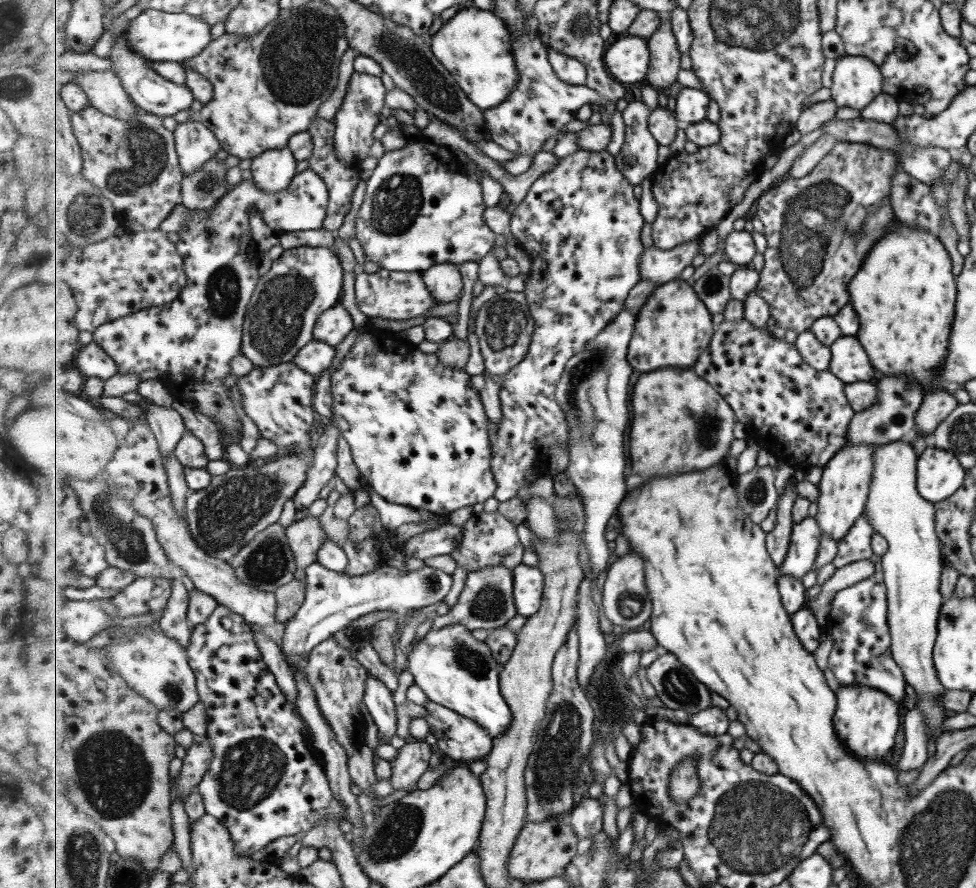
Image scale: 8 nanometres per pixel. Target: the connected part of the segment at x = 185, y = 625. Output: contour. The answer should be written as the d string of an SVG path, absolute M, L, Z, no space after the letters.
M178 576L173 578L170 601L157 621L159 628L163 629L167 636L176 638L185 648L190 645L193 626L188 620L189 599L190 594L187 593L185 584Z

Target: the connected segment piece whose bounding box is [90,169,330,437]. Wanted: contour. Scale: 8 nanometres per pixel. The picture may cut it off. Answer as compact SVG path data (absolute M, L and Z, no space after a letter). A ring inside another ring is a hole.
M307 169L297 173L291 186L284 191L268 193L262 191L253 180L241 181L233 187L213 208L213 212L202 210L191 211L191 215L178 230L180 239L176 247L180 255L184 257L184 269L188 275L188 283L181 291L179 298L172 303L161 306L144 308L139 312L102 324L90 336L109 356L112 356L118 364L119 373L147 372L155 369L159 379L170 377L179 386L181 397L186 402L191 402L197 410L205 413L211 420L217 420L219 427L225 428L222 432L233 437L241 436L241 416L236 414L235 406L229 397L229 391L223 384L225 376L231 376L231 360L239 354L243 354L244 322L246 321L247 306L252 302L253 295L260 282L259 262L255 264L257 252L255 240L251 236L251 224L249 224L249 210L256 207L263 215L264 223L273 233L295 232L295 230L319 230L324 228L324 220L330 202L330 192L323 177L314 170Z

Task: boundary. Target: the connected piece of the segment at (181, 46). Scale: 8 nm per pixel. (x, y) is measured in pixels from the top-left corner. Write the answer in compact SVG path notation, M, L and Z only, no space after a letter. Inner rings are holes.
M146 9L143 10L139 16L130 21L130 27L125 31L128 43L131 49L139 56L145 56L147 60L157 62L177 62L183 64L185 61L191 61L200 56L201 52L209 46L213 41L213 34L211 34L211 25L206 23L203 19L192 14L165 12L162 9Z

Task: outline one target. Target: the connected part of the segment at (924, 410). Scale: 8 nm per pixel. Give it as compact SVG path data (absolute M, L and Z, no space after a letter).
M935 390L923 395L921 406L915 412L915 433L933 435L935 427L945 419L958 404L950 393L945 390Z

